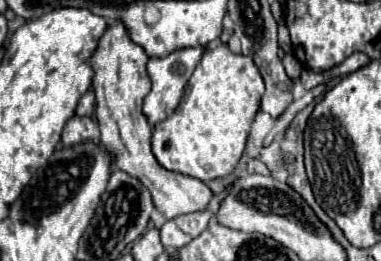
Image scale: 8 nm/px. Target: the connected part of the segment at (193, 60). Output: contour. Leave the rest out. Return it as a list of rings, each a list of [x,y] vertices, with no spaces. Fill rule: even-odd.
[[[197,46],[197,48],[175,50],[169,56],[163,56],[163,58],[149,58],[147,73],[149,74],[149,78],[151,78],[151,82],[153,82],[153,88],[151,88],[151,92],[147,94],[147,98],[143,102],[143,112],[145,112],[147,120],[151,122],[151,126],[155,126],[157,122],[161,122],[163,118],[167,118],[167,116],[171,116],[175,112],[175,108],[181,102],[183,88],[185,88],[187,80],[191,78],[195,66],[199,64],[199,58],[201,58],[203,52],[205,52],[205,48]]]

